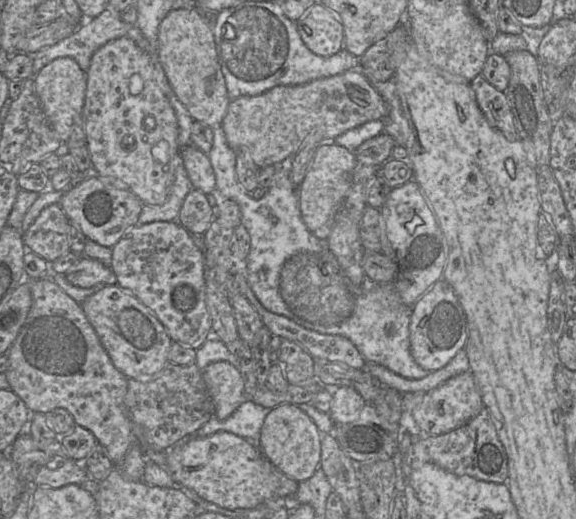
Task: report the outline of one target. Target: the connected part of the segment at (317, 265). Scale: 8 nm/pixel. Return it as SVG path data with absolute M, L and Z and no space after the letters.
M213 127L213 143L207 154L215 173L216 188L240 207L241 224L250 235L247 256L247 281L256 298L268 311L287 317L300 326L323 334L341 335L348 338L369 363L382 365L396 374L409 379L422 379L430 371L420 367L410 352L409 324L412 306L404 304L392 284L375 284L371 289L355 286L343 273L336 258L328 248L327 240L315 237L304 224L300 209L298 189L289 177L290 160L276 166L271 186L260 199L254 199L239 182L236 171L236 153L227 143L222 127Z

